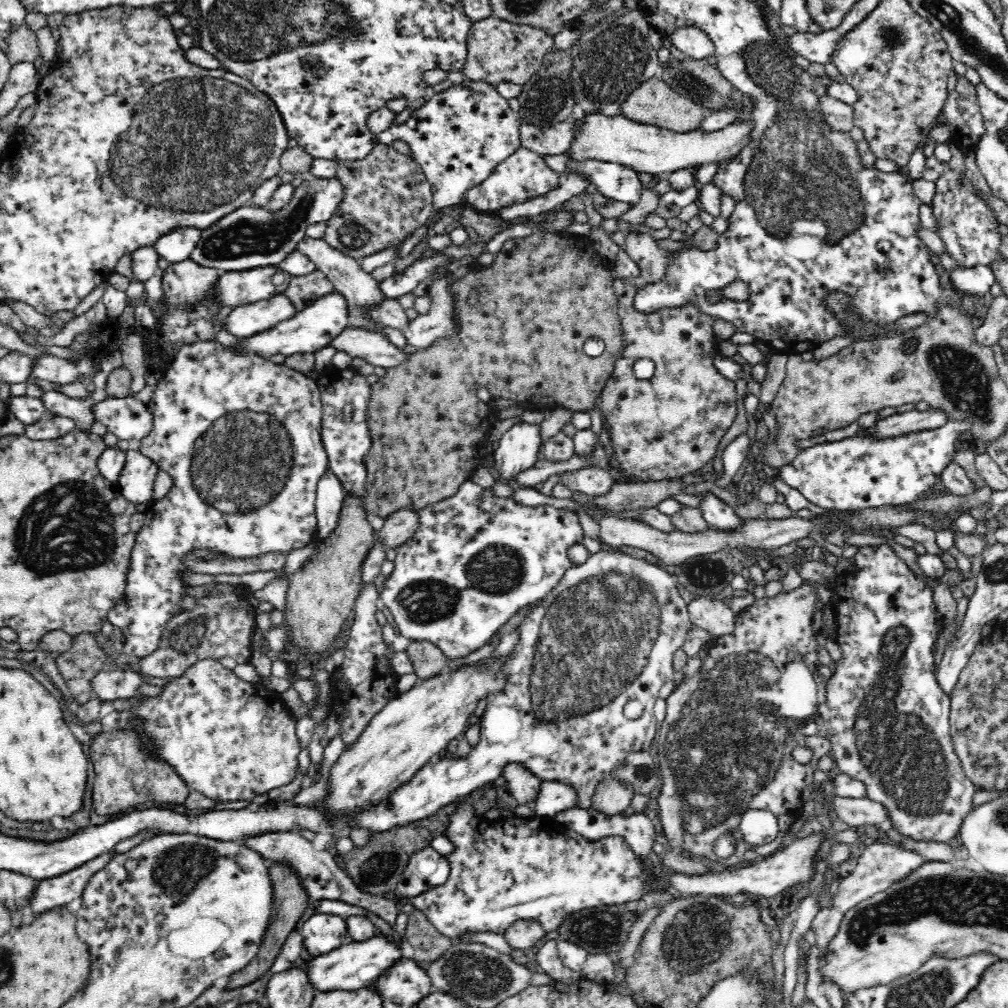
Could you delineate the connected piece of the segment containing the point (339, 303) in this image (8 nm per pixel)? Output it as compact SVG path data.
M332 292L314 302L310 308L296 312L289 319L283 320L268 330L242 338L238 344L229 346L232 353L240 357L264 357L270 359L275 354L283 354L289 357L293 354L316 353L318 350L328 347L331 338L334 338L344 327L348 326L349 308L347 302L338 293Z

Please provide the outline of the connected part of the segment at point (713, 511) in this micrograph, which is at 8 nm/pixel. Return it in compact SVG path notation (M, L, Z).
M714 492L700 494L698 508L708 526L714 527L714 529L733 529L743 520L732 507L726 504L720 496L716 496Z

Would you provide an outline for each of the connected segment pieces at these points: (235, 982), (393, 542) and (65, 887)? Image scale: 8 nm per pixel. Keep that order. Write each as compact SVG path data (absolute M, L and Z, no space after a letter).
M273 864L268 869L270 869L270 878L272 879L274 891L270 924L263 934L262 944L260 945L258 954L256 954L256 958L254 958L246 968L242 969L239 973L234 973L229 978L228 984L225 987L227 990L234 990L252 984L252 982L256 982L258 978L262 977L263 974L272 970L271 966L273 965L273 961L276 960L287 936L294 930L294 927L297 926L298 919L304 918L304 911L307 909L310 901L307 892L300 884L300 880L295 876L293 870L290 870L287 866L276 864Z
M402 507L386 518L386 524L375 532L384 541L386 550L398 548L420 528L420 511L412 507Z
M112 847L70 872L38 881L38 888L34 892L28 912L35 914L36 912L45 912L55 907L65 906L68 902L74 902L76 898L82 897L92 876L96 872L100 872L114 856L117 856L117 852Z

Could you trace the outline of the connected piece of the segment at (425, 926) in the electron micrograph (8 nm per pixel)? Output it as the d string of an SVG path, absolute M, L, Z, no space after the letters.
M416 908L407 916L403 940L407 942L410 956L418 962L432 962L452 945L452 940L440 933L428 916Z

